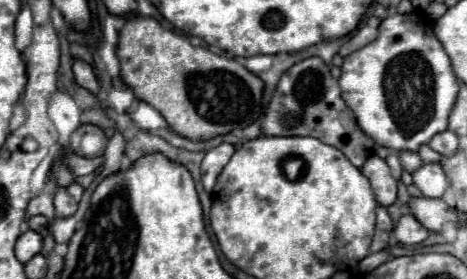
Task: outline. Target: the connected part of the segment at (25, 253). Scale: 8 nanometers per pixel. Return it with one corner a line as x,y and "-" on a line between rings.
24,231
16,241
16,257
20,263
30,261
30,257
38,255
42,249
42,237
36,231

